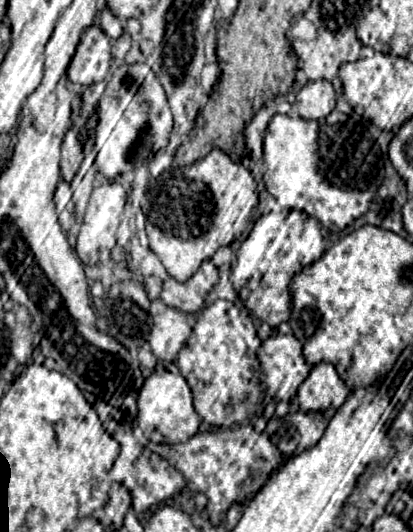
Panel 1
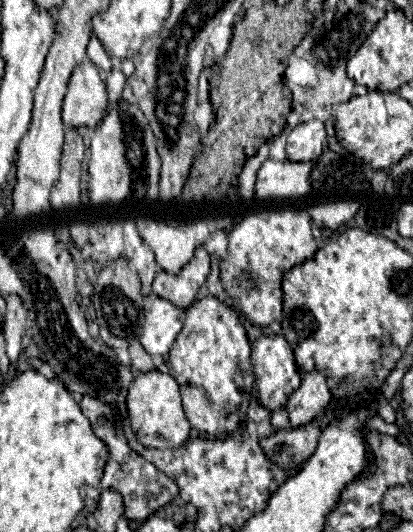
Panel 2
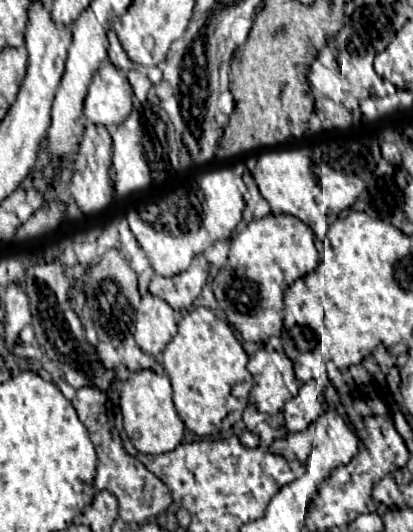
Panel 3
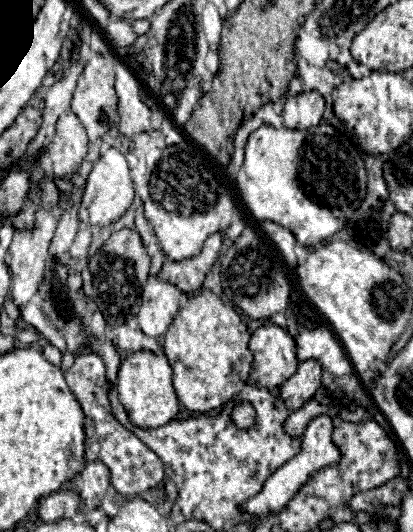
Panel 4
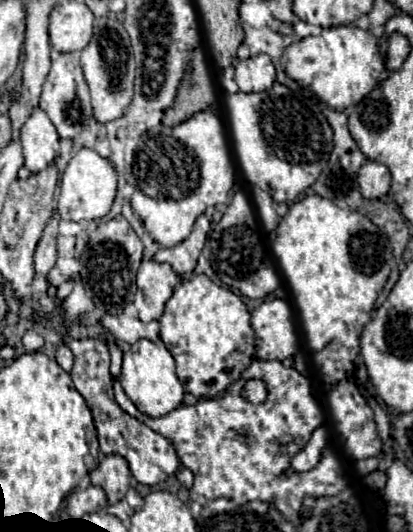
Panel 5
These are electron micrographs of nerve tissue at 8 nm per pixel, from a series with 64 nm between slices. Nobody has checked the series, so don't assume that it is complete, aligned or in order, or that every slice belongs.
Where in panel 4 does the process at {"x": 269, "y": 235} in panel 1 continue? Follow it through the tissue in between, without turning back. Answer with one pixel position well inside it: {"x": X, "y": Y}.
{"x": 258, "y": 270}

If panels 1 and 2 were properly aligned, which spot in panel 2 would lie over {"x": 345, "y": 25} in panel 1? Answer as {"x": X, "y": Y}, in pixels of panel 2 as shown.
{"x": 337, "y": 63}

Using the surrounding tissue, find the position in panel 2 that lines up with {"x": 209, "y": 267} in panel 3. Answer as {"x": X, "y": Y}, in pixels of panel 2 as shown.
{"x": 211, "y": 254}

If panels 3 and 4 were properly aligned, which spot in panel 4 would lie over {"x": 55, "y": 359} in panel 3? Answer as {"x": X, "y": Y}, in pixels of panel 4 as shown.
{"x": 55, "y": 333}

